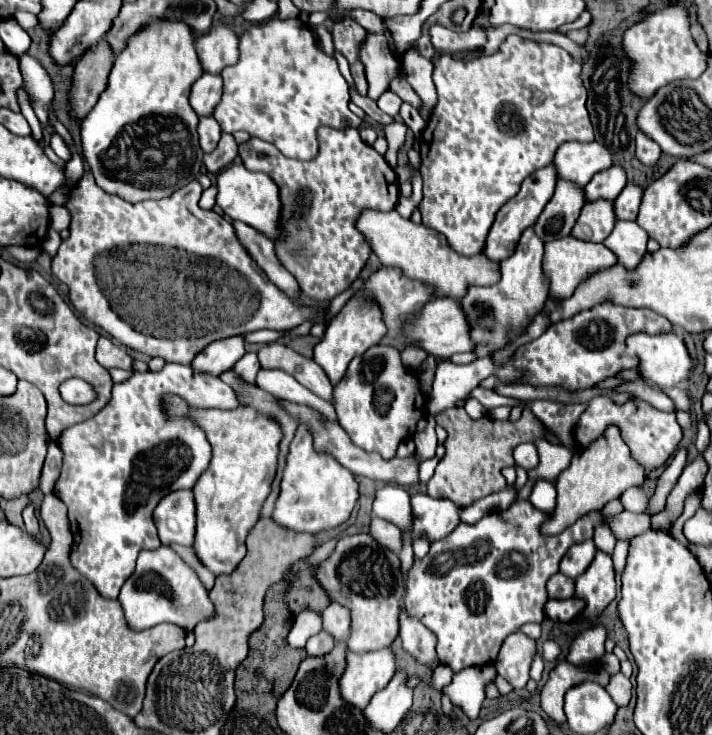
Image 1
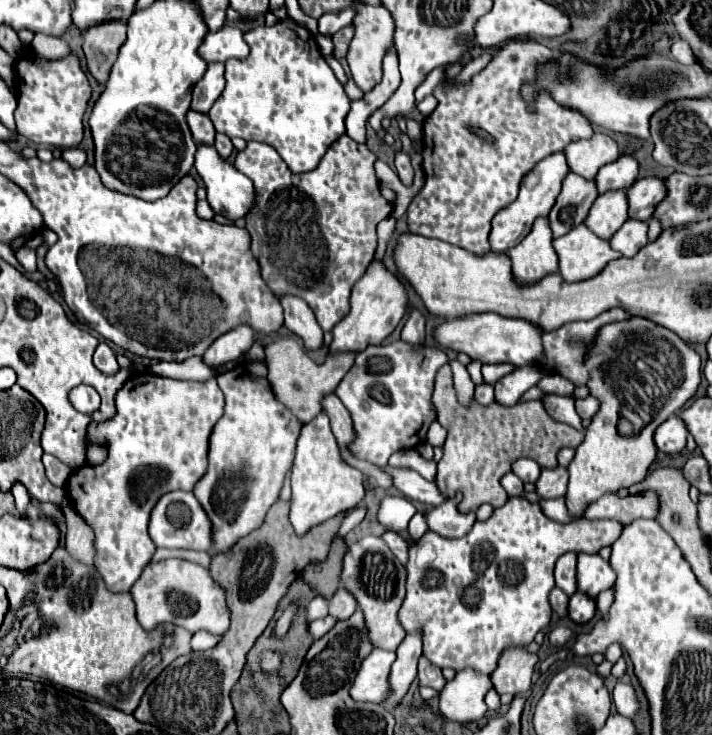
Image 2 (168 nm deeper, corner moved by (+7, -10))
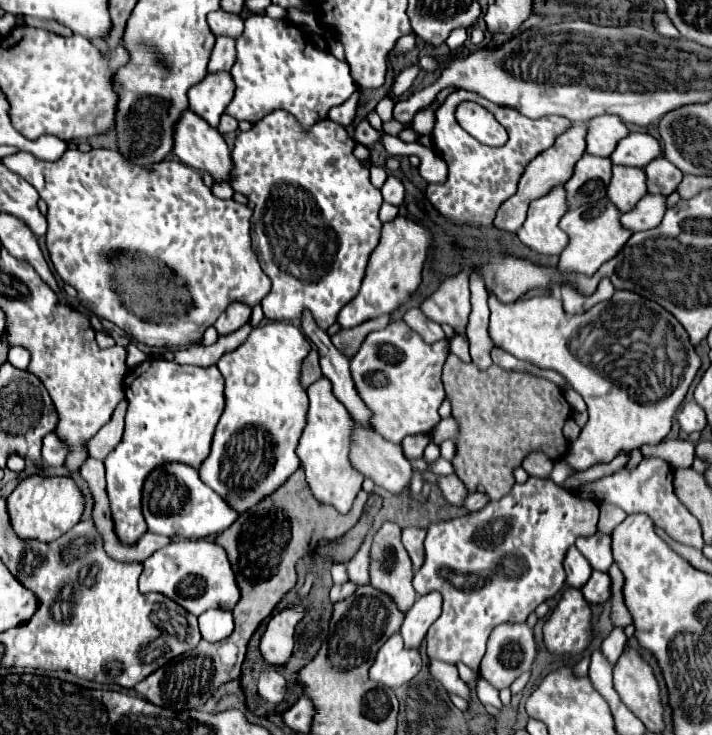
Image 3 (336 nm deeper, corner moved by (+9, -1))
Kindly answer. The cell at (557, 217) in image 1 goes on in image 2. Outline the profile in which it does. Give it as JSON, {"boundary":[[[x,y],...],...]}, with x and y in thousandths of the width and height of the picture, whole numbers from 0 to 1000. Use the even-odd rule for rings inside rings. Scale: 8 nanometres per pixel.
{"boundary":[[[799,234],[791,245],[788,264],[771,291],[771,305],[779,324],[796,318],[805,307],[813,307],[824,297],[827,283],[833,280],[838,267],[841,261],[836,245],[824,245],[813,237]]]}

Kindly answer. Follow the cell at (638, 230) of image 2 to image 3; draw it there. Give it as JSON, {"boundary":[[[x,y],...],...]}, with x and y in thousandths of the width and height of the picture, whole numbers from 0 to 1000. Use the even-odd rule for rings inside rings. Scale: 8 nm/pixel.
{"boundary":[[[906,265],[886,287],[872,293],[872,306],[886,317],[920,312],[934,293],[934,268],[931,265]]]}

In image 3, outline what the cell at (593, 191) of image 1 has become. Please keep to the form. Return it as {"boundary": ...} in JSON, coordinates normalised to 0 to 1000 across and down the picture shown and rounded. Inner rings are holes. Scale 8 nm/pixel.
{"boundary":[[[883,181],[869,197],[864,208],[858,208],[861,224],[881,224],[881,227],[906,227],[920,214],[926,214],[928,197],[920,186],[909,181]]]}

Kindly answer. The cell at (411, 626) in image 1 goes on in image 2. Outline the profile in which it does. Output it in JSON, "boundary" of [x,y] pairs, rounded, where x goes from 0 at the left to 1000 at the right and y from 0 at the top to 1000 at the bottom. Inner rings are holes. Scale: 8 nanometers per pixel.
{"boundary":[[[597,893],[588,895],[588,931],[591,933],[605,933],[617,941],[628,931],[628,925],[622,922],[622,914],[617,912],[617,906],[608,906]]]}

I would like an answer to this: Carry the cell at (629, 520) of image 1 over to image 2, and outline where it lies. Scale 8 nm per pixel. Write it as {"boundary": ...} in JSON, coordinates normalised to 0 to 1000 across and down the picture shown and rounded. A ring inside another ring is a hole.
{"boundary":[[[718,675],[715,683],[704,691],[695,691],[690,705],[684,707],[670,707],[664,713],[664,721],[650,729],[650,732],[619,732],[614,724],[600,721],[597,729],[591,729],[574,748],[574,767],[572,767],[572,811],[566,816],[566,824],[560,830],[560,844],[563,852],[572,860],[580,857],[594,857],[594,890],[603,895],[603,901],[608,901],[617,909],[639,909],[639,912],[650,912],[650,909],[664,909],[673,917],[690,917],[692,906],[698,903],[701,890],[712,882],[712,879],[743,879],[751,868],[751,863],[757,857],[763,857],[771,844],[774,844],[774,824],[771,824],[771,805],[779,800],[779,789],[777,789],[777,770],[782,765],[782,759],[794,751],[841,751],[847,743],[858,743],[867,735],[867,727],[872,727],[875,716],[869,710],[861,707],[808,707],[799,713],[785,713],[774,705],[768,705],[760,694],[757,686],[746,686],[737,675]]]}

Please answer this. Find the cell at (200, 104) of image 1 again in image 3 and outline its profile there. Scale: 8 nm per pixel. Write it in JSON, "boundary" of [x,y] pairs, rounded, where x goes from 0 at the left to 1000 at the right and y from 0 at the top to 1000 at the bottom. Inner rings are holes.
{"boundary":[[[308,50],[302,56],[291,97],[305,99],[305,97],[322,97],[324,88],[330,86],[330,53],[324,50]]]}

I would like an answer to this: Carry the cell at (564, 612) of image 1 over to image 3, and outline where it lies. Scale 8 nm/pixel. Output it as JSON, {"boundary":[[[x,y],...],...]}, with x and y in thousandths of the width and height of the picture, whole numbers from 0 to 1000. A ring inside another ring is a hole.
{"boundary":[[[833,777],[827,790],[816,799],[816,807],[827,820],[850,820],[855,815],[855,782]]]}

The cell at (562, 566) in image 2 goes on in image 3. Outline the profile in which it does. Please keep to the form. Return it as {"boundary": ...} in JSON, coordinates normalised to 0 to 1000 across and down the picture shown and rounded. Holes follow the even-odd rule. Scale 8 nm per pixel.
{"boundary":[[[799,744],[794,761],[791,761],[791,771],[794,771],[794,793],[799,799],[816,799],[827,785],[830,785],[830,769],[824,766],[824,761],[810,750],[810,744]]]}

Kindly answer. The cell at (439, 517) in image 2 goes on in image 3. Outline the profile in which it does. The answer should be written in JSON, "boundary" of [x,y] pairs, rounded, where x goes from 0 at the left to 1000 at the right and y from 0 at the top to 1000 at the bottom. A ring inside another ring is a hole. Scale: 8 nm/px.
{"boundary":[[[662,671],[662,673],[656,673],[656,682],[650,682],[650,693],[653,695],[659,695],[659,698],[664,698],[664,695],[673,695],[676,690],[681,690],[684,687],[684,682],[687,682],[687,676],[681,673],[681,671]]]}

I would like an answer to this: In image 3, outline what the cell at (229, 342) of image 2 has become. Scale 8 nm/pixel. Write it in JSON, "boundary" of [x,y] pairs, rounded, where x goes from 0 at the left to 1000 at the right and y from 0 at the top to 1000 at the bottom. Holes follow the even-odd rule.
{"boundary":[[[327,412],[322,415],[322,420],[302,437],[302,448],[308,456],[322,456],[327,450],[333,450],[336,445],[341,445],[353,431],[353,418],[341,415],[341,412]]]}

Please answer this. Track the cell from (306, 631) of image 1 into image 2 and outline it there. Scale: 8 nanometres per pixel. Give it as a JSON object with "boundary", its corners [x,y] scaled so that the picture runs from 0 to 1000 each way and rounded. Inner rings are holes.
{"boundary":[[[445,811],[442,816],[437,816],[431,822],[431,844],[445,844],[445,841],[454,841],[462,835],[462,816],[459,814],[451,814]]]}

